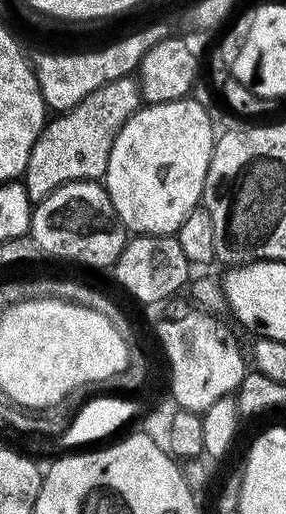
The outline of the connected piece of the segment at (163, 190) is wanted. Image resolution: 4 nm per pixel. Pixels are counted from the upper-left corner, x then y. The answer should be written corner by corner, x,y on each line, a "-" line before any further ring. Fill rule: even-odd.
187,96
185,98
177,98
175,102
155,102
153,104
143,105
126,121
124,128
120,128
120,136
116,136
116,144
112,144
112,156
108,156
108,168
104,175
104,185
108,196
112,200
112,204
116,208
116,212
120,216
122,225
126,227
127,231
133,232
135,235
173,235
180,228
182,221
188,216
188,212
192,212
195,206
201,203
204,180
206,179
208,164
212,160
212,152
214,151
216,129
214,130
214,122
210,119
209,112
200,103
193,102
192,99
193,97

